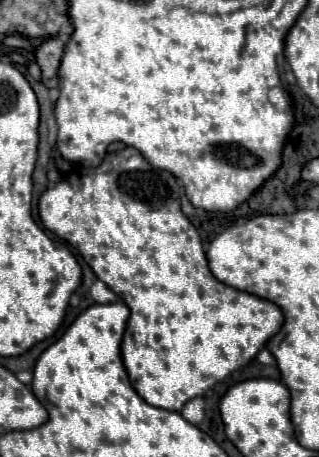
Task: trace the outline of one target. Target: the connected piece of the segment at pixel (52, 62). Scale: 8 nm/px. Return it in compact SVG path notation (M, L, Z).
M51 37L51 39L43 41L33 53L37 65L41 67L41 83L47 89L53 89L53 87L59 85L57 69L59 69L59 61L61 61L61 55L63 55L63 47L65 47L65 43L61 39Z

